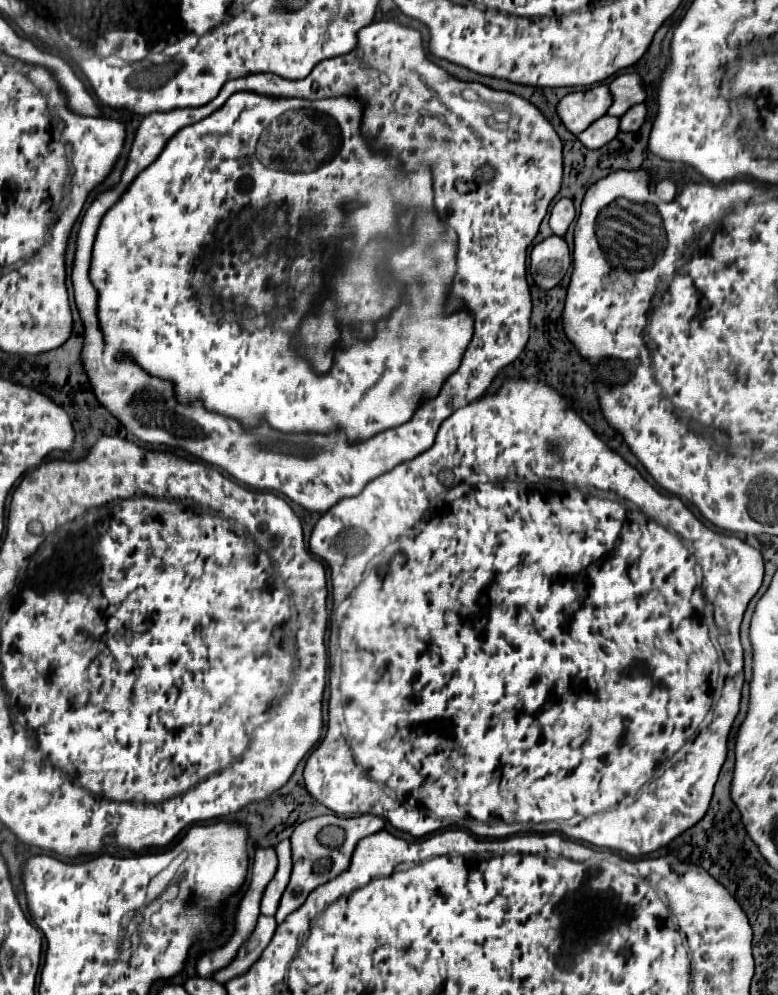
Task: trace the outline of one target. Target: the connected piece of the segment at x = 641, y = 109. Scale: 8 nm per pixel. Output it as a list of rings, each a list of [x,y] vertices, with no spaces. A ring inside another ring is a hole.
[[[638,103],[620,117],[620,131],[638,131],[646,119],[646,105]]]

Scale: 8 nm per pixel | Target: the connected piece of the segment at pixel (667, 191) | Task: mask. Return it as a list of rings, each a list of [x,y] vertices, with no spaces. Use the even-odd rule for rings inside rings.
[[[668,175],[668,177],[662,177],[658,183],[656,183],[656,193],[664,199],[664,201],[672,201],[678,193],[678,187],[676,187],[676,181]]]

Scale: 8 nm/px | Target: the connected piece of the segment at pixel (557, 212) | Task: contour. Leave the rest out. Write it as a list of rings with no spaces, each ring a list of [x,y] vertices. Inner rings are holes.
[[[562,197],[562,199],[552,207],[552,213],[550,213],[550,227],[552,227],[552,233],[564,237],[564,233],[566,233],[566,229],[570,227],[574,215],[576,215],[576,211],[574,211],[572,199]]]

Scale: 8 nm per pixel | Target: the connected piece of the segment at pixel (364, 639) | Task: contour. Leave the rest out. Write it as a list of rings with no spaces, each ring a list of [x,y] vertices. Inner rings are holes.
[[[508,379],[496,395],[482,397],[454,411],[440,425],[436,441],[430,449],[372,479],[360,495],[340,499],[332,509],[328,509],[312,531],[310,551],[318,559],[326,561],[332,569],[334,603],[328,641],[328,731],[306,761],[304,781],[308,793],[328,809],[348,817],[364,813],[380,815],[394,829],[410,833],[412,837],[442,831],[442,819],[452,819],[462,823],[457,826],[479,837],[501,839],[520,833],[555,832],[597,849],[620,851],[632,857],[648,855],[668,845],[674,837],[700,821],[708,811],[712,789],[726,761],[728,737],[740,707],[740,691],[744,681],[740,623],[750,599],[762,585],[762,553],[734,535],[724,535],[710,529],[680,501],[680,497],[652,487],[637,469],[628,465],[618,453],[610,451],[594,435],[594,431],[572,409],[568,409],[560,393],[556,393],[552,387],[532,379]],[[446,467],[454,471],[456,484],[471,487],[462,487],[462,495],[454,499],[454,515],[450,515],[446,505],[438,505],[432,507],[432,517],[426,521],[424,517],[430,509],[430,501],[442,499],[446,503],[446,495],[452,491],[446,489],[438,479],[440,471]],[[590,489],[600,489],[610,495],[590,495]],[[622,501],[630,501],[638,511],[628,511]],[[689,542],[694,547],[694,554],[687,547]],[[694,565],[698,573],[702,567],[702,593],[714,605],[714,621],[722,631],[722,651],[728,661],[722,697],[714,707],[710,723],[700,731],[698,727],[712,709],[712,689],[718,681],[718,653],[710,643],[706,623],[690,603],[692,593],[698,587]],[[728,615],[734,619],[730,621]],[[684,745],[690,745],[690,749],[680,759],[674,757]],[[550,821],[566,821],[566,825],[545,825]]]

